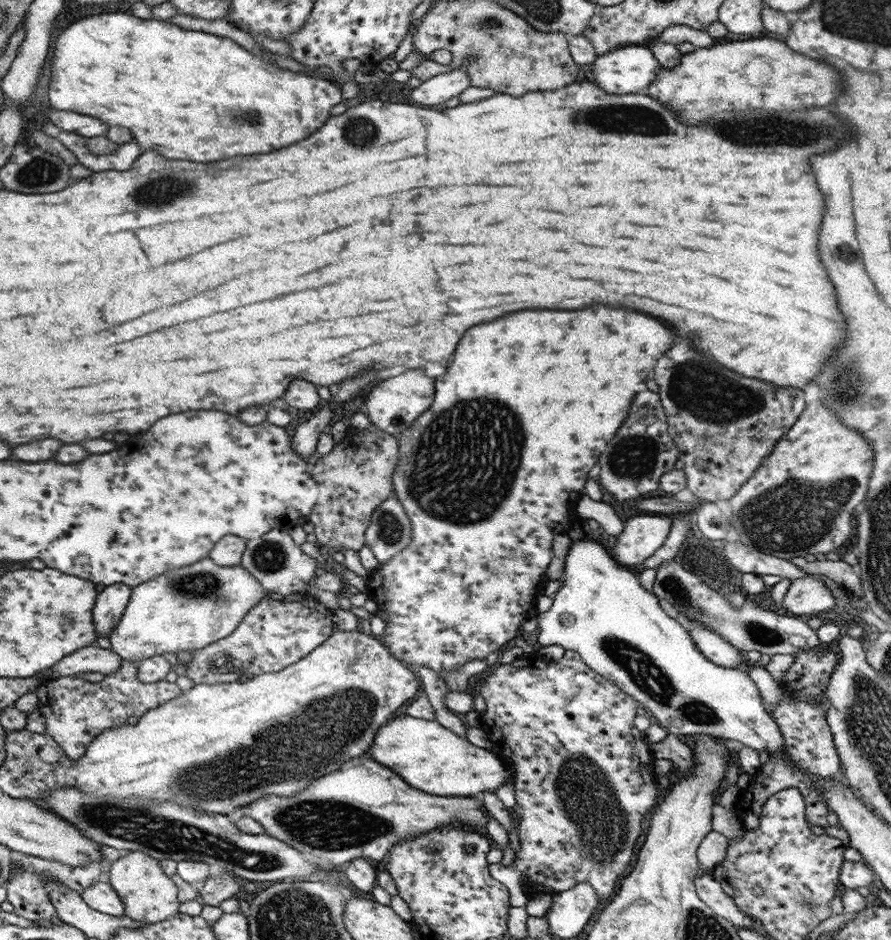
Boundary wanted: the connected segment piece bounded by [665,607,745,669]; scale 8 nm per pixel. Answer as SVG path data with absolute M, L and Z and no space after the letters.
M665 607L665 609L670 613L671 618L676 619L689 633L694 643L696 643L696 647L707 660L720 667L730 669L745 667L744 654L725 638L711 632L708 628L702 627L699 623L687 620L676 610L671 610L669 607Z

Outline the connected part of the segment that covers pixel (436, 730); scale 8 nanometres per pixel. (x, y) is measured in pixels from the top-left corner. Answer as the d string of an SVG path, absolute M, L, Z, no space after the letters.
M402 716L380 728L380 736L372 743L372 759L380 761L385 767L394 766L390 770L398 772L410 786L434 796L474 797L482 792L498 792L504 784L514 782L514 769L505 763L496 753L471 744L467 738L444 728L435 720L424 720Z

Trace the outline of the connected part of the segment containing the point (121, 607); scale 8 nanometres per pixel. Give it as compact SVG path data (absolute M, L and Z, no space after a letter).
M112 584L95 601L94 624L99 637L105 639L115 631L130 603L131 589L126 584Z

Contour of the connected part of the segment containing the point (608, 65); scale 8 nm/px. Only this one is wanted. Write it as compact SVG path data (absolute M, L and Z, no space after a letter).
M626 45L597 55L592 62L592 72L594 83L600 89L611 95L626 95L636 93L646 93L648 86L656 80L661 64L654 57L654 53L646 45Z

